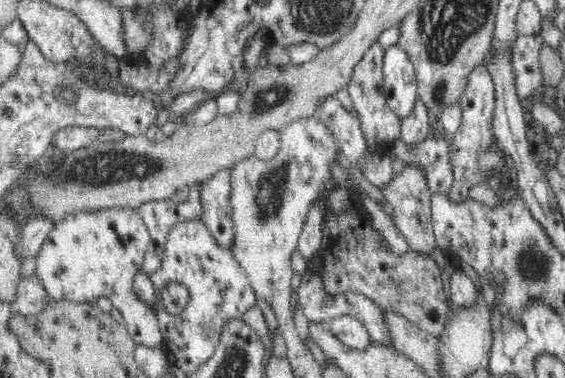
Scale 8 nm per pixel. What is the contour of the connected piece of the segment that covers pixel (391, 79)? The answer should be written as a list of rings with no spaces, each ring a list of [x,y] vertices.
[[[399,44],[385,49],[382,72],[387,104],[403,120],[416,107],[418,85],[413,64]]]

